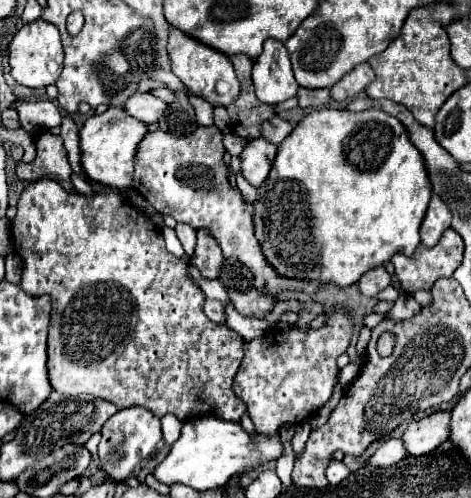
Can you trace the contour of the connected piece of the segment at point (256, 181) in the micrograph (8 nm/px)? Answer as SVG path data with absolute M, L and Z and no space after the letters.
M261 137L249 141L245 145L243 153L239 155L239 159L241 159L241 175L253 187L259 187L265 181L265 177L269 175L269 171L271 171L275 153L277 153L277 147L271 145L269 141L265 141L265 139L261 139Z

